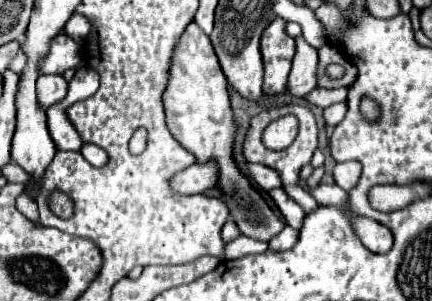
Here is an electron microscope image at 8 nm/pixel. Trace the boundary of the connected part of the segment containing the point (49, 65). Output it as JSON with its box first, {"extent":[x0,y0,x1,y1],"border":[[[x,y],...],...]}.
{"extent":[39,32,83,74],"border":[[[61,32],[51,40],[49,52],[39,66],[39,72],[41,74],[63,74],[67,68],[79,68],[81,64],[83,64],[83,58],[81,58],[79,44]]]}

